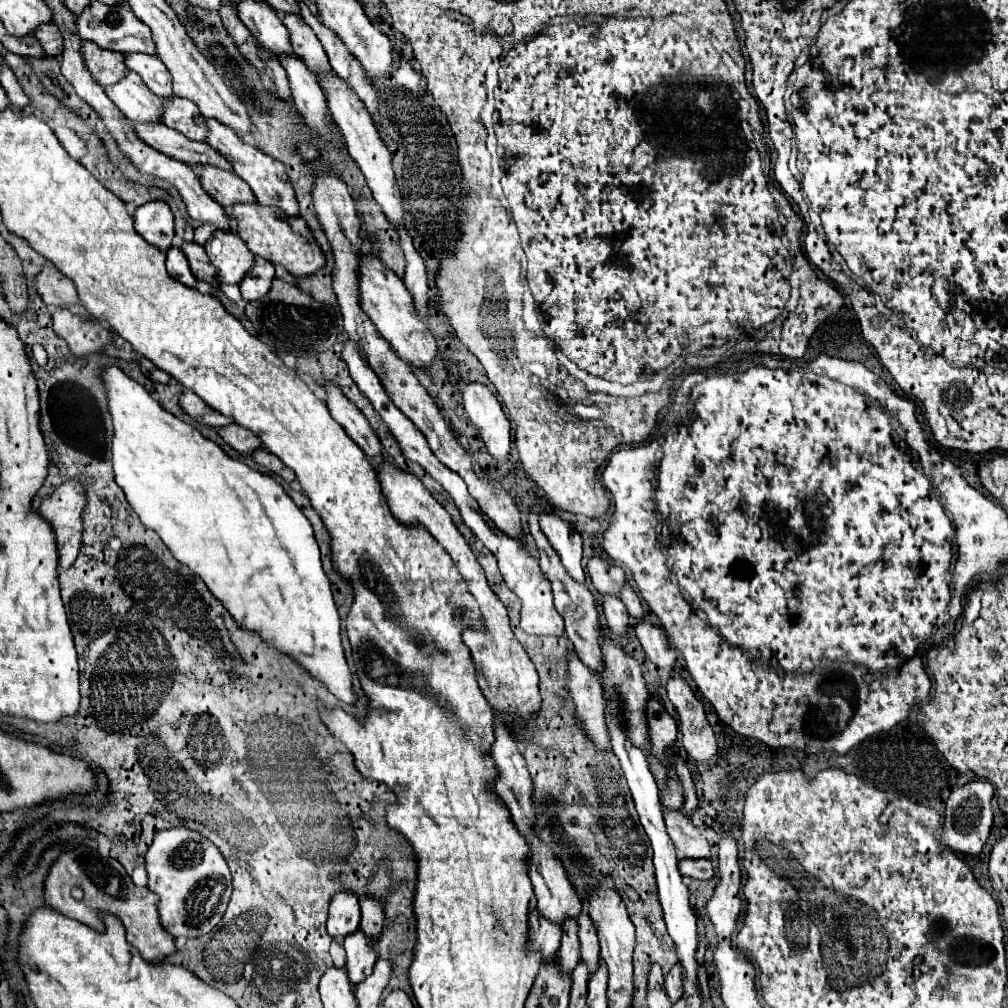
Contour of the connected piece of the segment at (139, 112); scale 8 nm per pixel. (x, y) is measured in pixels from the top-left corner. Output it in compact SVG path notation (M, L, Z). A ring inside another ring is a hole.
M127 69L119 83L105 87L105 93L131 121L159 121L159 97L147 91L147 85L135 71Z

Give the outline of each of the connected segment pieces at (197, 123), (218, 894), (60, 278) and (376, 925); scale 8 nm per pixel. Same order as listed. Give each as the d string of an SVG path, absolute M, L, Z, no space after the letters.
M169 97L169 99L163 99L161 109L163 109L161 119L167 127L195 141L203 141L203 135L205 135L203 115L195 107L195 103L191 103L189 99L181 99L181 97Z
M183 827L159 831L145 855L145 867L149 875L147 887L155 895L159 895L159 919L169 935L173 935L175 939L177 937L195 939L207 935L221 921L231 897L231 873L223 855L209 839L203 839L203 835Z
M45 265L35 277L35 289L39 297L51 307L69 307L77 303L77 291L71 279L67 279L55 265Z
M359 897L361 903L361 923L359 929L373 941L379 941L381 927L383 927L383 907L375 897Z

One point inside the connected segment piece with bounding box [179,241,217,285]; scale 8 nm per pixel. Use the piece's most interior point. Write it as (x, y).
(200, 267)

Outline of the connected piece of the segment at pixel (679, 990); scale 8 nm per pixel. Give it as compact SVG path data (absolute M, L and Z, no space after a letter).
M679 963L669 971L669 975L665 977L665 991L667 991L667 997L671 999L671 1003L677 1003L683 995L683 983L681 983L681 973L679 971Z

